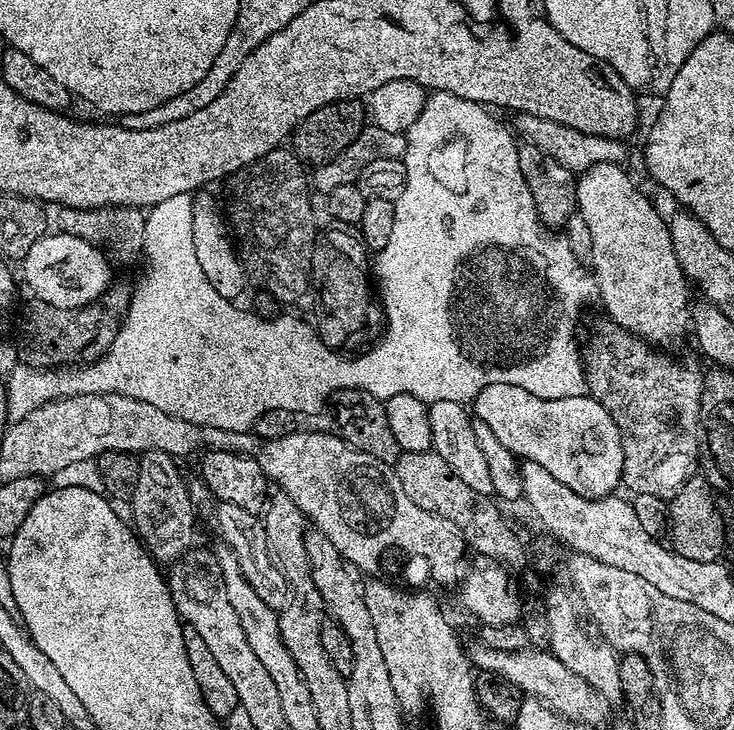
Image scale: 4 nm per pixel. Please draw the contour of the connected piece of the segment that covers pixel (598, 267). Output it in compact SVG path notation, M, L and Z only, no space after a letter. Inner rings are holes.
M619 164L590 166L586 178L576 182L576 208L578 214L586 214L583 231L588 231L588 244L592 247L591 271L596 278L598 300L608 311L607 319L613 324L633 332L652 346L672 344L686 336L690 324L690 283L684 276L674 254L674 243L670 240L668 220L636 189L636 184L624 173Z

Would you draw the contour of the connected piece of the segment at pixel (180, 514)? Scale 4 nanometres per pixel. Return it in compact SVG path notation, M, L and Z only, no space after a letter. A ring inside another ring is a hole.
M150 450L139 453L138 459L138 486L130 497L130 520L141 544L157 565L171 566L191 549L188 547L192 544L192 527L196 524L196 512L192 509L194 498L189 485L184 485L184 476L176 465L179 463L170 454Z

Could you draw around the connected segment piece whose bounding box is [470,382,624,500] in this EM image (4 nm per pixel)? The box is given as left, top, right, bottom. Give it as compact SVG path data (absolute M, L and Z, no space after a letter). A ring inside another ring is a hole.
M494 382L479 392L470 408L475 419L486 422L490 432L513 456L521 461L538 462L542 470L554 474L574 494L600 500L621 487L624 451L620 431L614 418L592 396L538 398L530 390L522 390L522 386Z

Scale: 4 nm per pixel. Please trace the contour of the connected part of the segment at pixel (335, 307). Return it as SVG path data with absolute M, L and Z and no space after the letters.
M331 226L317 231L312 255L312 283L314 296L320 299L316 308L314 327L320 341L332 352L356 354L380 339L386 317L381 301L374 291L374 272L370 267L370 253L364 247L360 233L352 226Z

